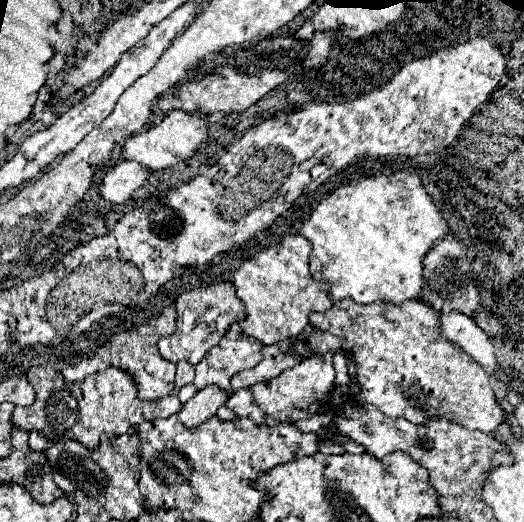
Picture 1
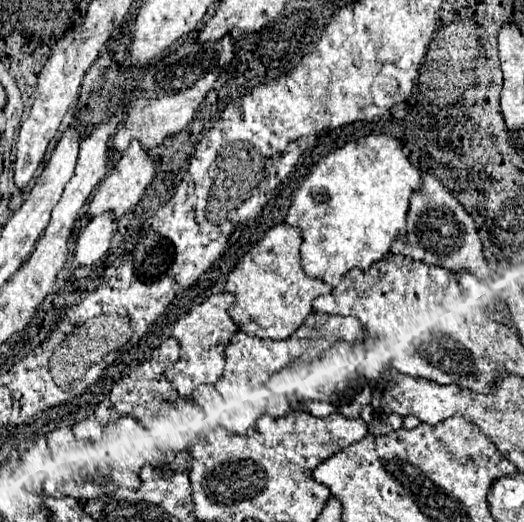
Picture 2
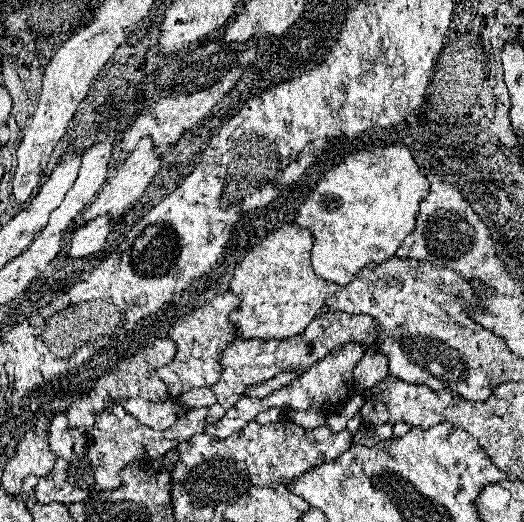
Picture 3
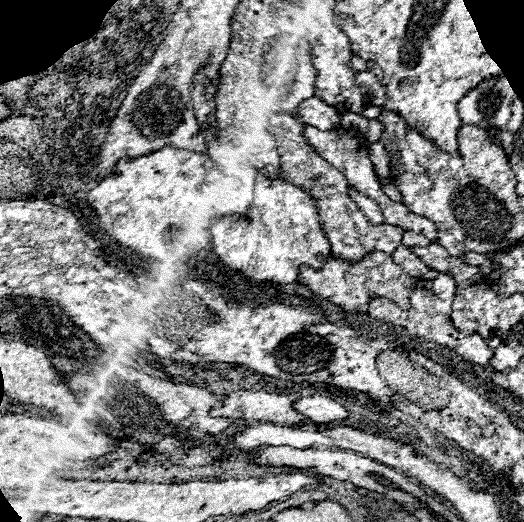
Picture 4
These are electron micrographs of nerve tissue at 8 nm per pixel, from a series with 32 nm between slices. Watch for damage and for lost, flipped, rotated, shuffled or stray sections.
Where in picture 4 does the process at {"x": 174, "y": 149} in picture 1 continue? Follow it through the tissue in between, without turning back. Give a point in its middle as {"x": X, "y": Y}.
{"x": 259, "y": 405}

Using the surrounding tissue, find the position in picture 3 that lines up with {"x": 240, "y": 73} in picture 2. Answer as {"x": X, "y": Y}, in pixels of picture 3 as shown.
{"x": 264, "y": 73}

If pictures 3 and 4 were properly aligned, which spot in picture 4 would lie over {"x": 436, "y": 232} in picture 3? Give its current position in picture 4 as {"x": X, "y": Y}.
{"x": 161, "y": 122}

